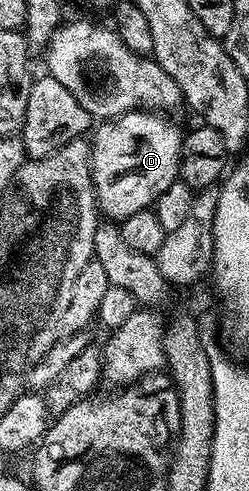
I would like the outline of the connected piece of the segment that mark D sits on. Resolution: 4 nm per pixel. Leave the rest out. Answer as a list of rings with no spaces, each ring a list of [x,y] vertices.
[[[129,111],[119,119],[108,119],[99,122],[93,128],[90,145],[90,172],[94,197],[98,202],[98,210],[107,220],[121,221],[132,217],[132,213],[140,213],[153,208],[154,202],[178,179],[178,162],[182,152],[181,130],[177,131],[169,123],[167,116],[152,111]]]

